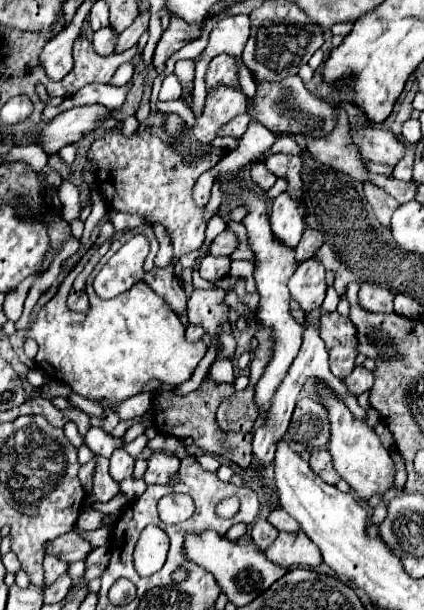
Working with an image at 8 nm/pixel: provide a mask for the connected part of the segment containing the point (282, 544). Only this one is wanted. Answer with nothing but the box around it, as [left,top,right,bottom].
[265,532,321,570]

